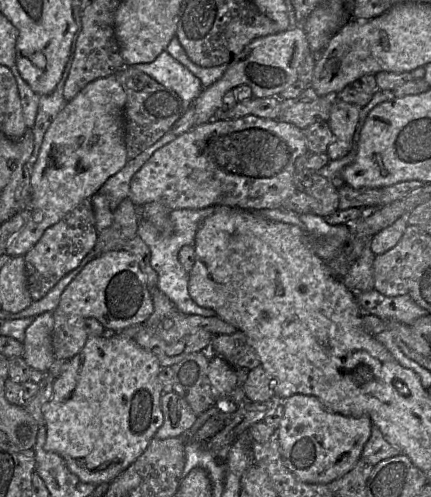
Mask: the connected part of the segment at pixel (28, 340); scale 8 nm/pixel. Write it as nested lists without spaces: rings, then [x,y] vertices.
[[[44,312],[36,316],[25,331],[22,357],[32,369],[46,372],[56,360],[52,346],[53,326],[53,312]]]

